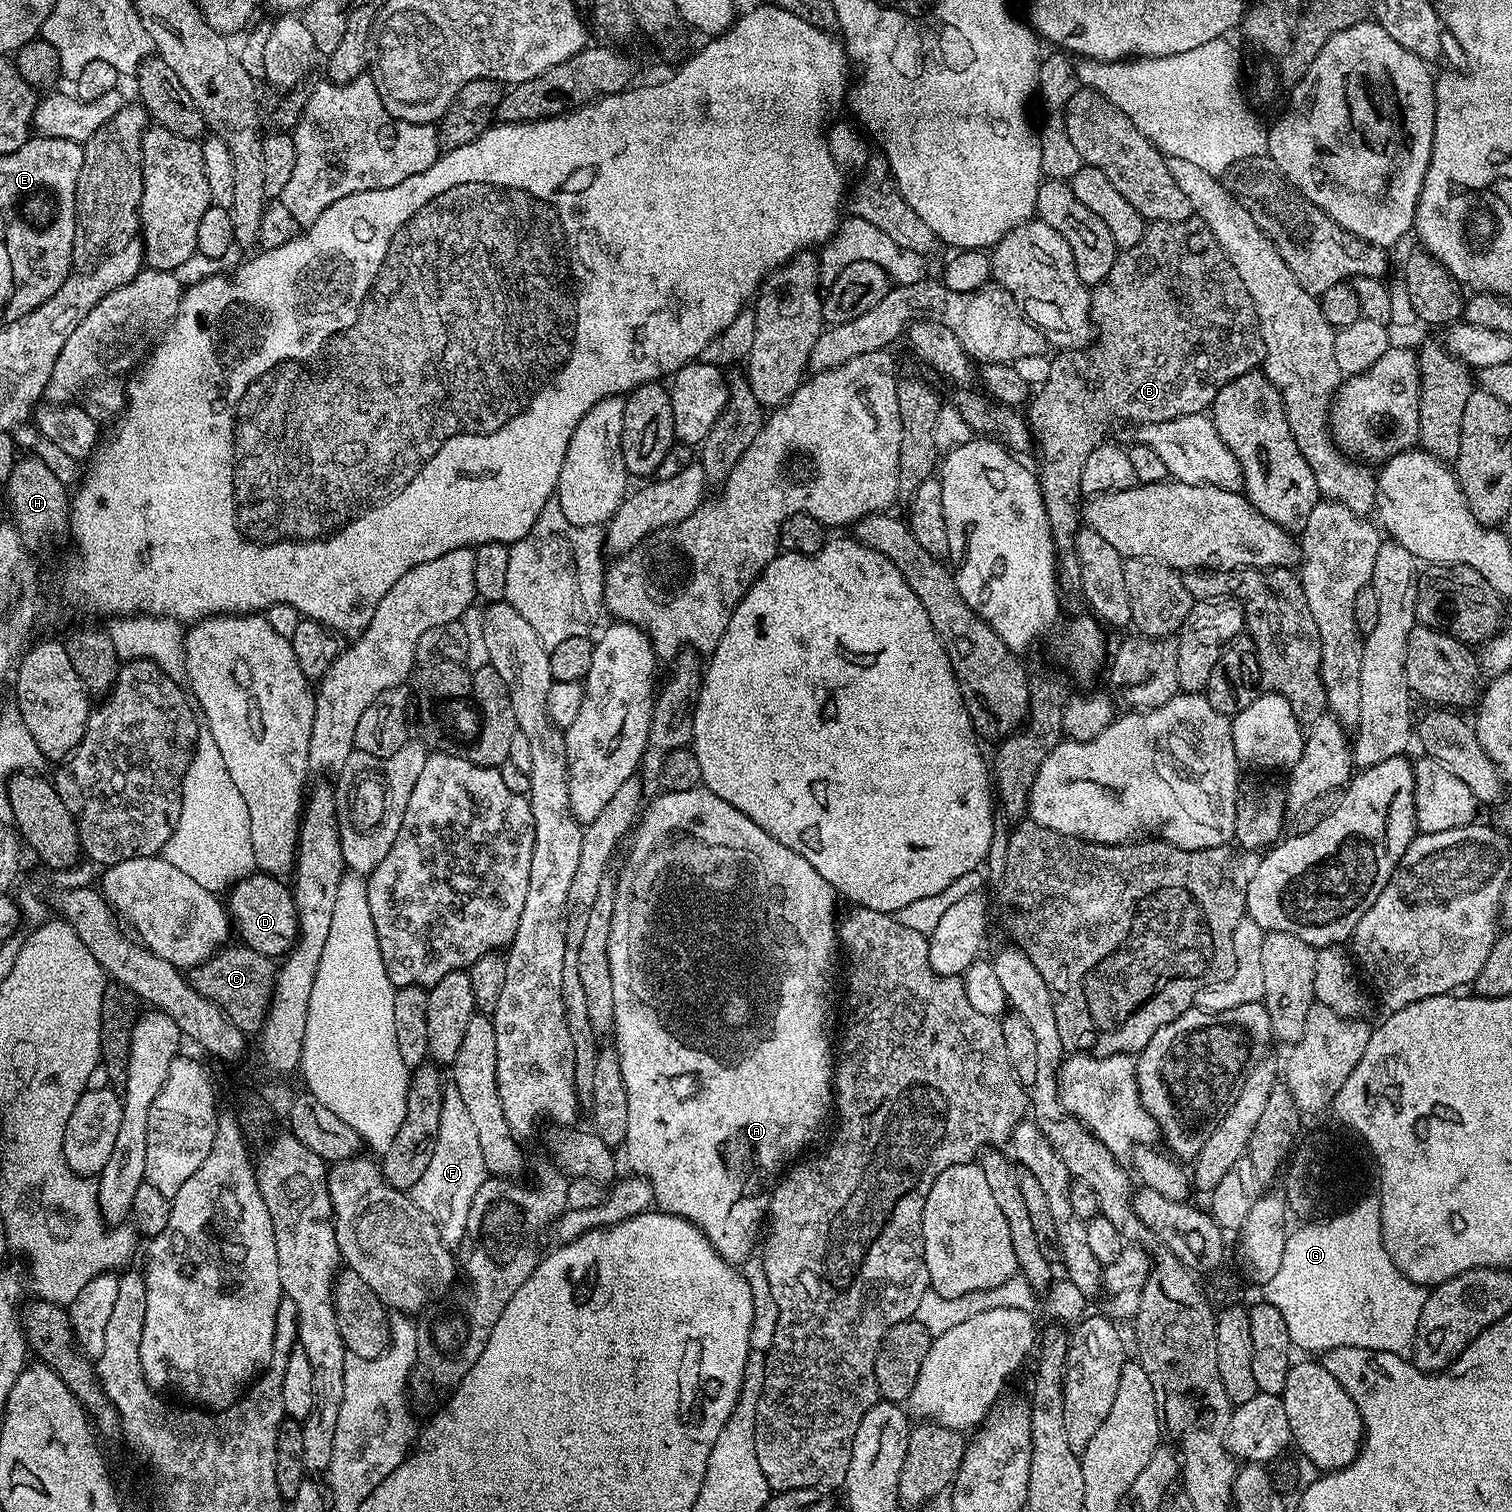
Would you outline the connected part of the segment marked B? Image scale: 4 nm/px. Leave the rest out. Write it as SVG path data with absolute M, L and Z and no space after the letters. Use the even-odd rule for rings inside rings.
M1195 218L1182 222L1162 222L1157 220L1149 223L1144 230L1144 236L1138 242L1138 246L1130 246L1123 249L1117 255L1114 266L1110 266L1110 274L1100 284L1091 289L1092 293L1092 322L1094 325L1094 343L1079 350L1064 350L1051 357L1050 378L1039 389L1040 392L1031 397L1026 408L1028 427L1032 430L1032 439L1035 447L1040 448L1040 468L1038 467L1038 479L1042 502L1046 506L1046 518L1050 518L1050 530L1054 538L1054 546L1058 557L1058 584L1065 593L1076 592L1080 586L1080 567L1078 566L1078 554L1076 553L1076 535L1082 527L1082 493L1080 479L1082 478L1082 466L1086 466L1086 458L1090 458L1090 452L1098 445L1105 443L1108 432L1108 423L1111 420L1129 420L1132 426L1153 424L1154 422L1166 422L1179 416L1198 416L1207 413L1212 407L1214 398L1222 386L1226 386L1231 380L1236 380L1242 374L1251 372L1261 367L1264 359L1264 339L1260 333L1260 319L1256 313L1254 302L1242 286L1242 278L1238 278L1238 270L1226 258L1226 254L1218 246L1214 234L1206 226L1206 222Z

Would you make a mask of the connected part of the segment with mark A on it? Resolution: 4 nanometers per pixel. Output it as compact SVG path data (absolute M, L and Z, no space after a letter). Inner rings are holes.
M697 786L681 792L665 791L663 795L643 809L634 829L628 861L616 876L614 918L610 922L610 940L616 940L616 948L620 948L620 952L628 956L628 964L632 964L632 988L644 996L642 1000L622 984L614 984L614 1046L620 1055L625 1081L628 1078L634 1080L632 1084L636 1084L638 1096L644 1096L644 1100L648 1096L648 1100L652 1100L650 1104L630 1104L630 1123L622 1152L628 1155L628 1164L632 1167L629 1169L650 1182L656 1199L655 1207L659 1211L690 1221L695 1228L702 1230L712 1249L723 1260L740 1266L761 1239L774 1185L797 1159L795 1156L819 1134L828 1111L832 1112L834 1108L834 1040L828 1037L828 995L832 992L836 952L838 956L838 893L826 878L822 878L822 874L818 874L818 870L814 870L814 866L810 866L810 862L806 862L806 858L802 858L802 854L790 850L790 846L782 846L782 842L766 834L758 822L750 822L742 810L730 806L730 802L722 802L722 798L710 789ZM668 1017L676 1022L676 1032ZM704 1044L720 1044L724 1064L718 1065L720 1054L706 1052ZM694 1050L696 1056L704 1056L706 1062L717 1065L714 1068L716 1080L700 1076L700 1060L692 1056Z

